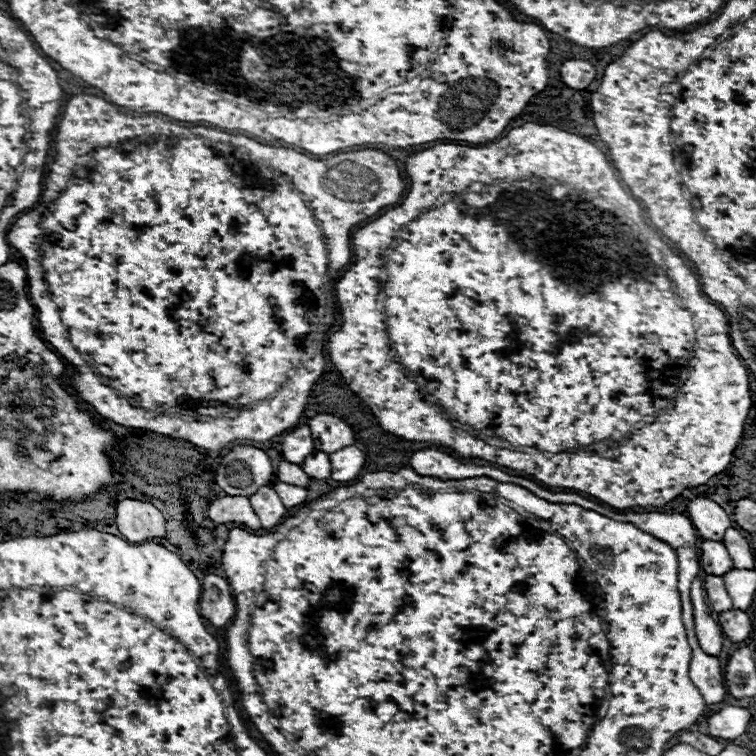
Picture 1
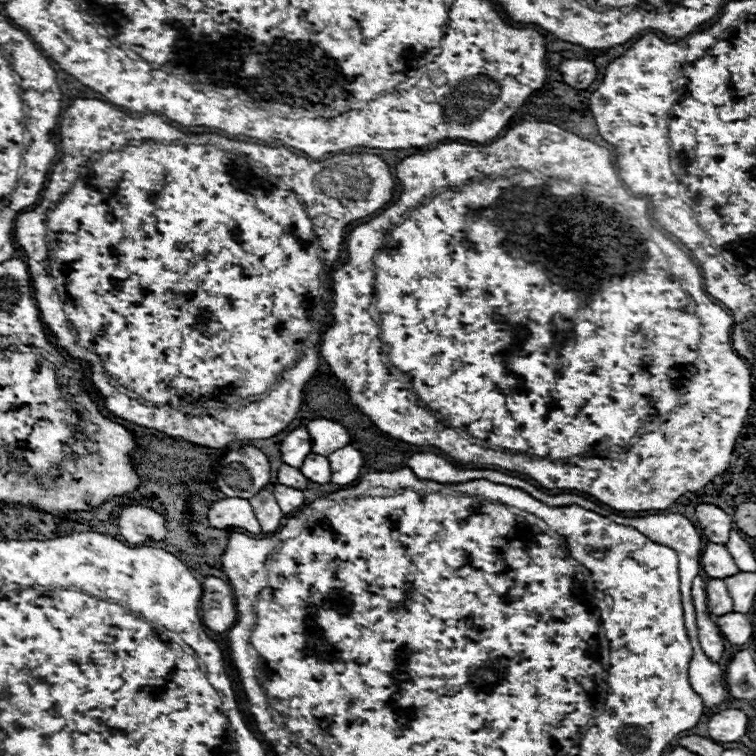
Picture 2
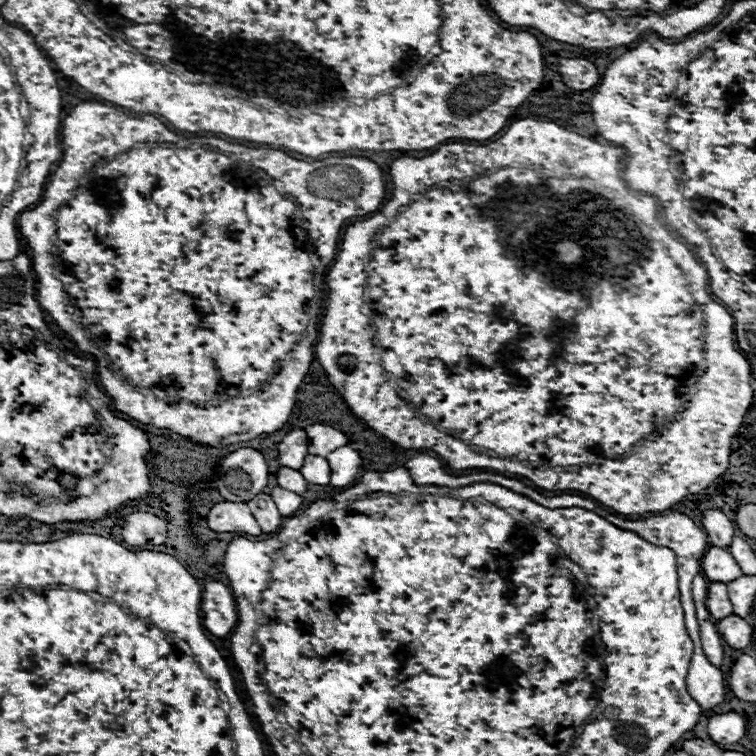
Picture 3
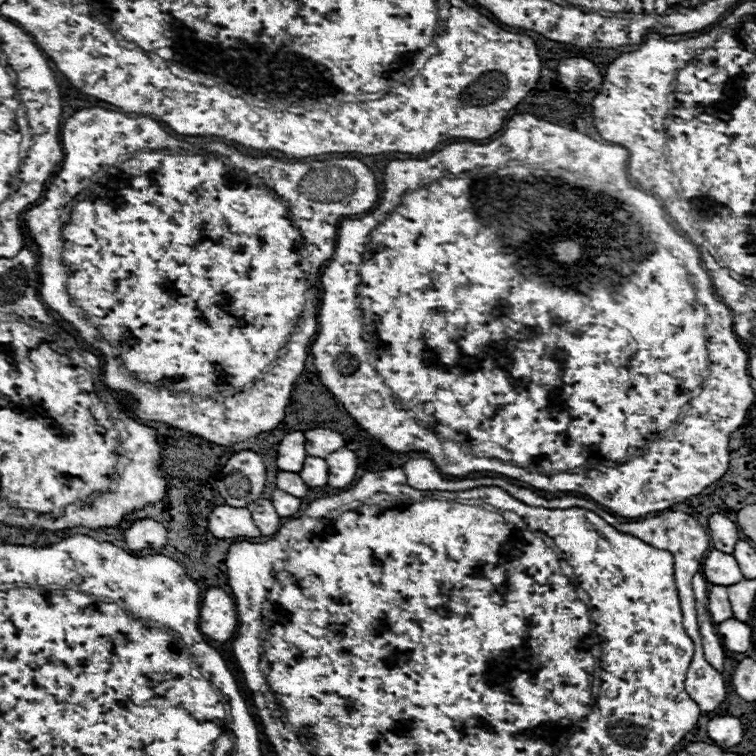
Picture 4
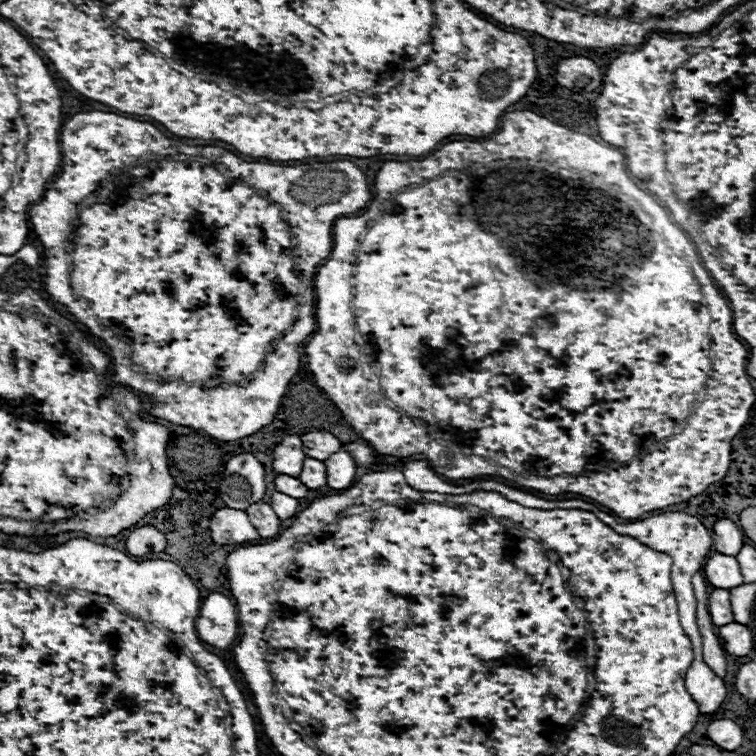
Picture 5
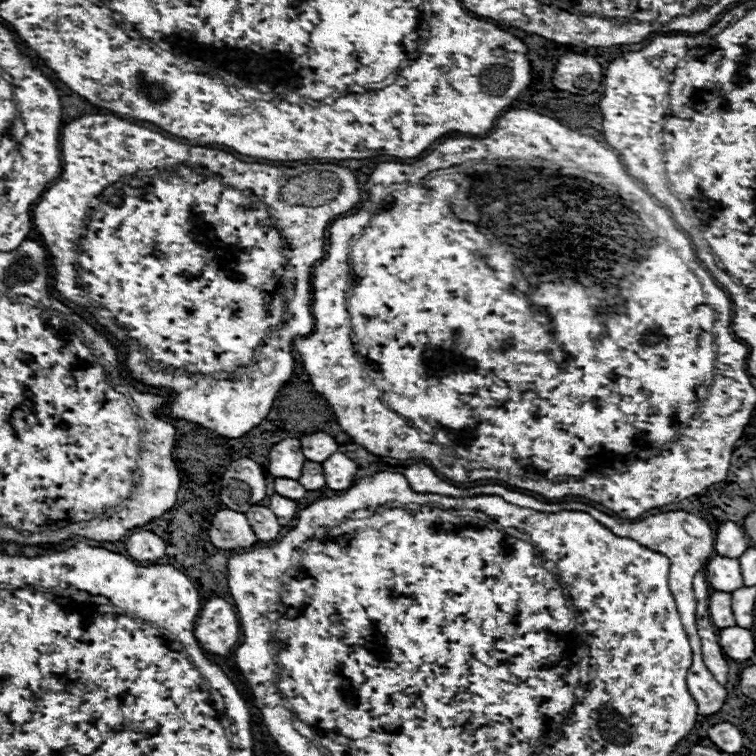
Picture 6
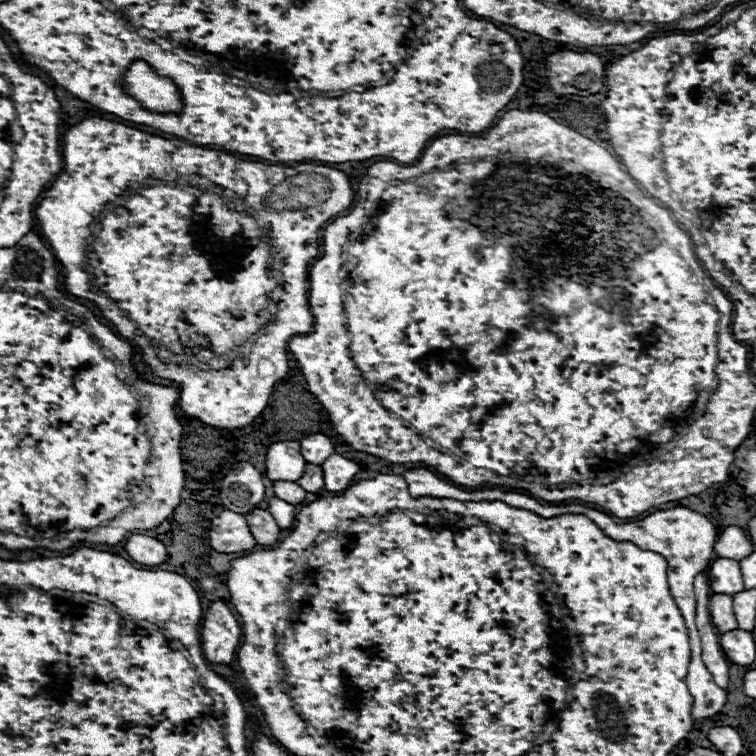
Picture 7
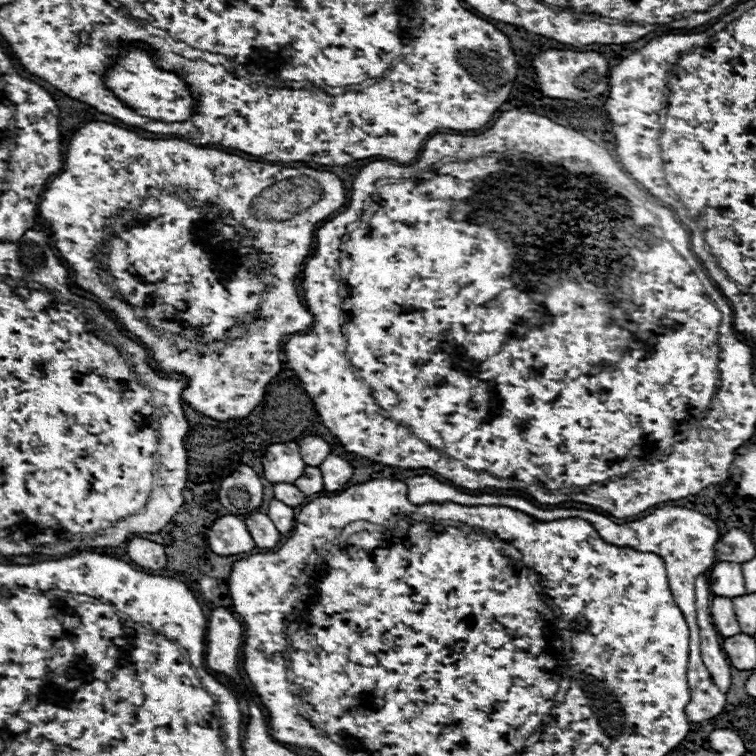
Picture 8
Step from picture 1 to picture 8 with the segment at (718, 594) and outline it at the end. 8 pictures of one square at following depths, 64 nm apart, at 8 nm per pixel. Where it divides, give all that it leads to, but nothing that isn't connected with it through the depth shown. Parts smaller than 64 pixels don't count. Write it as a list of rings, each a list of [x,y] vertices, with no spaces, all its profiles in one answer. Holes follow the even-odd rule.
[[[714,596],[710,602],[710,614],[712,614],[712,622],[716,626],[716,630],[726,636],[726,634],[738,634],[740,626],[734,614],[734,606],[732,606],[732,598],[724,598],[724,596]]]

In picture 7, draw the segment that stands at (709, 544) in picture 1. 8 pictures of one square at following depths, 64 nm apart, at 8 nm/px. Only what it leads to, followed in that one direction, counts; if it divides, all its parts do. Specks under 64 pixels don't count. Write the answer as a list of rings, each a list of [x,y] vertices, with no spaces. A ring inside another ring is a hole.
[[[730,558],[714,560],[710,564],[706,578],[708,578],[712,592],[716,592],[716,594],[736,594],[736,592],[744,590],[740,564]]]

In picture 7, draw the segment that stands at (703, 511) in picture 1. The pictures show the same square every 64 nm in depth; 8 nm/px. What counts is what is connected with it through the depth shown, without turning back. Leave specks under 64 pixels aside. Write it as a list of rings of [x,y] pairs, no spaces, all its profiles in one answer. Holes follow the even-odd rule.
[[[728,526],[718,536],[714,550],[716,550],[718,558],[730,558],[730,560],[740,562],[742,558],[746,558],[754,550],[754,544],[748,540],[748,536],[744,534],[742,528]]]

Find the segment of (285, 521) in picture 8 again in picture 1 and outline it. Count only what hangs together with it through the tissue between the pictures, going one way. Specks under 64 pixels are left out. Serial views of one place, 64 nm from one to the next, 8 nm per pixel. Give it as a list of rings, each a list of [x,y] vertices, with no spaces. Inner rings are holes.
[[[278,482],[278,484],[274,484],[274,488],[278,490],[278,496],[282,498],[282,504],[286,508],[294,508],[294,506],[306,502],[308,488],[294,486],[294,484],[286,484],[286,482]]]

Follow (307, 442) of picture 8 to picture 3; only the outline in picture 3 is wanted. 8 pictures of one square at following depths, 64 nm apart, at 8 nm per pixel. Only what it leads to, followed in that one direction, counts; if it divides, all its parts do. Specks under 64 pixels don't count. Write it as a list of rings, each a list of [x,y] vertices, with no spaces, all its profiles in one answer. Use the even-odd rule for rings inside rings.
[[[320,422],[310,424],[306,428],[306,434],[310,438],[310,454],[318,454],[318,456],[330,454],[332,450],[338,450],[348,444],[348,438],[344,432]]]

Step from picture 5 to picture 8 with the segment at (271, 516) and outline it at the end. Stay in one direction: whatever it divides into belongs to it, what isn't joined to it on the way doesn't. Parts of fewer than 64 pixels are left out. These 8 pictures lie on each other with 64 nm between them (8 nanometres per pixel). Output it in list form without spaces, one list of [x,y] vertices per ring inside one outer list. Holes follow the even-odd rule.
[[[252,512],[246,516],[246,526],[256,542],[258,548],[274,548],[280,540],[280,532],[276,530],[274,522],[270,520],[268,514],[262,512]]]

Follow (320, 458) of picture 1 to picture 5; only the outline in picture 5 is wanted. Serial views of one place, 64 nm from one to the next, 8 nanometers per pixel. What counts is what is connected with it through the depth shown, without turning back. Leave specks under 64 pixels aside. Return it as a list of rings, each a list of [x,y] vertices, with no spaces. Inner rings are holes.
[[[306,458],[302,474],[298,478],[310,490],[322,488],[322,486],[326,486],[326,464],[316,458]]]

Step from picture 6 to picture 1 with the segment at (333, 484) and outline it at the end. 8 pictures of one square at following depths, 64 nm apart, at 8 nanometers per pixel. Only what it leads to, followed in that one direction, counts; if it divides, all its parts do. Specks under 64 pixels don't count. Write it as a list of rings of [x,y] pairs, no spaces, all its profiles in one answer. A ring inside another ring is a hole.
[[[344,446],[336,452],[330,454],[330,464],[332,464],[332,480],[336,482],[352,482],[360,476],[360,470],[364,468],[366,456],[360,448]]]

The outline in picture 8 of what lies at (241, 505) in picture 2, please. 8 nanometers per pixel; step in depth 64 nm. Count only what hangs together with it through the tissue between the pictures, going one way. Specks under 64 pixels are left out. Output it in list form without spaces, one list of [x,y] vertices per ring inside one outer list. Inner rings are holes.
[[[226,514],[212,524],[208,532],[208,546],[214,554],[232,556],[232,554],[250,552],[254,548],[254,540],[244,520],[240,520],[234,514]]]

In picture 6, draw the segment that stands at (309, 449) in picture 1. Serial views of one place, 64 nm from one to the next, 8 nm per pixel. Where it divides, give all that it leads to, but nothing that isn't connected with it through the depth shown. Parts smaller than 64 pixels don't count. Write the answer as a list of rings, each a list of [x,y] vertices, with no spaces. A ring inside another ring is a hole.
[[[286,438],[272,446],[268,470],[274,478],[292,478],[296,480],[302,474],[306,458],[302,454],[302,444],[298,438]]]

